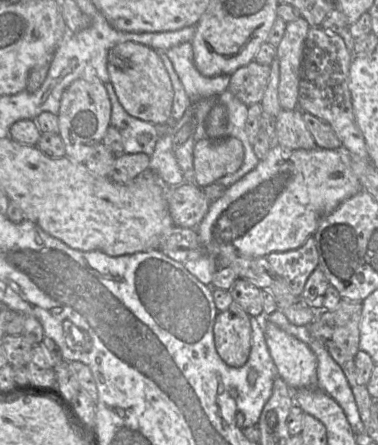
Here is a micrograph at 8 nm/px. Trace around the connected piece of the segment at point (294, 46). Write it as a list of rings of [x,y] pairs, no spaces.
[[[302,17],[288,22],[275,51],[279,61],[278,100],[283,110],[298,108],[301,62],[309,28],[310,25]]]

